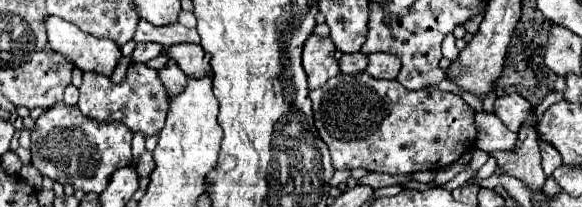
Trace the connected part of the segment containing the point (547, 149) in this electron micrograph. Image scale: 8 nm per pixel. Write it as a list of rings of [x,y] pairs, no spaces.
[[[541,142],[539,148],[541,148],[541,156],[543,156],[543,162],[541,162],[543,164],[543,172],[545,172],[545,176],[551,176],[553,170],[563,164],[561,154],[557,154],[557,150],[551,144],[545,144],[545,142]]]

